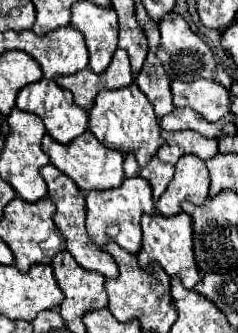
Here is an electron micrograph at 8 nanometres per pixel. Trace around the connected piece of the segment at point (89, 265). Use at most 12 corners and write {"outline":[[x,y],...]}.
{"outline":[[53,164],[41,168],[67,250],[83,270],[117,278],[85,230],[85,192]]}

